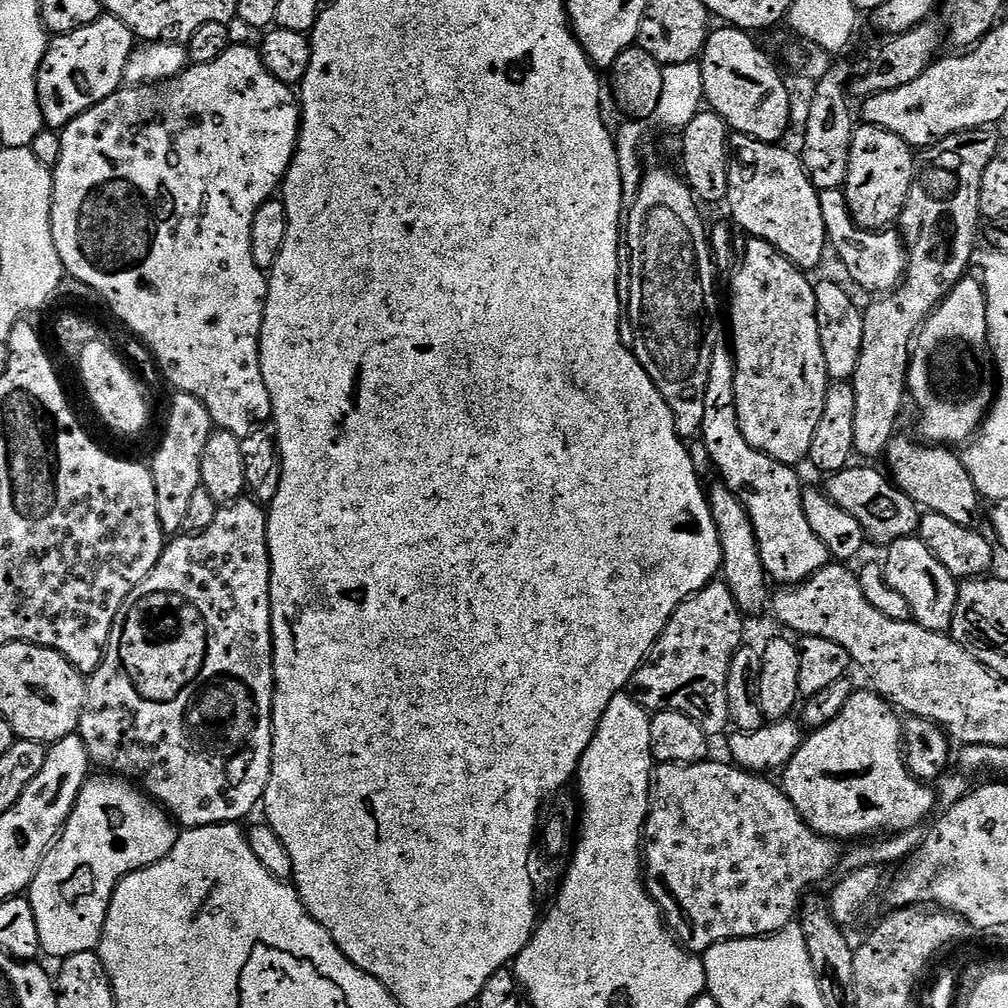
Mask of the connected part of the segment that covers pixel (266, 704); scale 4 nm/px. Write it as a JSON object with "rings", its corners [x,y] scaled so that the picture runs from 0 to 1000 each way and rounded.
{"rings":[[[239,494],[230,497],[225,502],[218,502],[213,505],[214,513],[203,522],[199,528],[194,528],[191,532],[176,531],[174,534],[168,535],[163,541],[163,548],[159,552],[158,558],[153,562],[153,565],[146,573],[144,573],[137,582],[131,587],[135,593],[144,601],[151,593],[171,593],[169,597],[177,597],[171,599],[175,601],[175,605],[181,605],[185,609],[185,605],[192,605],[194,611],[198,613],[196,617],[200,617],[200,629],[206,631],[206,641],[212,641],[218,637],[210,635],[212,629],[216,633],[216,629],[220,629],[220,661],[218,661],[218,649],[212,649],[216,653],[208,653],[202,661],[200,673],[198,675],[206,675],[208,671],[250,671],[256,673],[256,681],[190,681],[190,677],[181,679],[169,692],[151,692],[151,690],[143,690],[135,687],[133,677],[125,671],[125,663],[121,663],[121,659],[117,657],[117,651],[121,653],[121,649],[117,649],[117,645],[121,645],[121,635],[115,635],[112,631],[107,638],[107,646],[103,649],[103,658],[99,663],[90,668],[89,674],[86,676],[87,691],[85,692],[85,700],[83,707],[79,713],[79,721],[77,728],[81,732],[81,736],[87,745],[88,755],[92,759],[95,758],[107,768],[114,768],[116,771],[122,772],[136,780],[138,780],[150,793],[156,798],[162,800],[167,809],[171,811],[176,818],[182,819],[184,822],[199,821],[200,819],[208,819],[209,817],[233,817],[242,815],[242,813],[249,808],[250,805],[259,801],[262,785],[268,776],[268,768],[270,767],[270,685],[272,676],[270,674],[270,606],[268,605],[268,554],[266,553],[266,518],[267,509],[262,508],[262,504],[258,500],[253,500],[247,494]]]}

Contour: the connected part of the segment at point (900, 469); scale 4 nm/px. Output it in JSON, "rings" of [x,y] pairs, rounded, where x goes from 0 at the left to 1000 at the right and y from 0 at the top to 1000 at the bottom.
{"rings":[[[886,436],[881,441],[880,467],[890,484],[893,484],[908,500],[921,508],[930,508],[950,522],[965,523],[972,512],[974,493],[969,488],[955,455],[947,452],[940,442],[926,442],[921,438],[908,440],[905,437]]]}

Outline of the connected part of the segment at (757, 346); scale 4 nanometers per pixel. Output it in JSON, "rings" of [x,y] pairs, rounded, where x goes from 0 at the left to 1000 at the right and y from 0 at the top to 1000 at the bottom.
{"rings":[[[749,236],[739,237],[738,247],[734,250],[734,259],[730,262],[730,267],[726,270],[726,337],[724,336],[724,344],[726,347],[726,353],[730,356],[730,374],[728,375],[728,395],[730,396],[730,402],[732,403],[732,423],[736,427],[736,431],[740,435],[740,438],[744,438],[744,442],[748,442],[754,448],[759,448],[764,454],[768,454],[772,458],[777,460],[785,460],[787,462],[793,461],[793,456],[796,458],[802,456],[802,447],[804,442],[808,438],[808,431],[812,427],[812,419],[815,415],[815,407],[817,406],[817,400],[819,399],[819,391],[823,384],[823,378],[821,375],[821,368],[819,367],[819,355],[815,355],[815,339],[813,338],[813,332],[812,331],[812,315],[810,314],[810,287],[807,279],[802,279],[797,269],[791,266],[790,263],[785,262],[784,259],[779,256],[776,251],[768,244],[764,244],[758,238],[752,238]]]}

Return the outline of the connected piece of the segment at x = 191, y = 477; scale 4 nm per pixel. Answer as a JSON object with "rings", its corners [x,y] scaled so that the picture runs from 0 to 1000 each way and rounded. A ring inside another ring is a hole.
{"rings":[[[184,389],[172,392],[171,406],[167,409],[167,426],[159,437],[159,445],[151,452],[149,463],[153,474],[153,486],[157,494],[157,514],[164,529],[175,530],[187,516],[190,495],[199,487],[198,467],[200,446],[212,428],[212,422],[204,403]]]}

